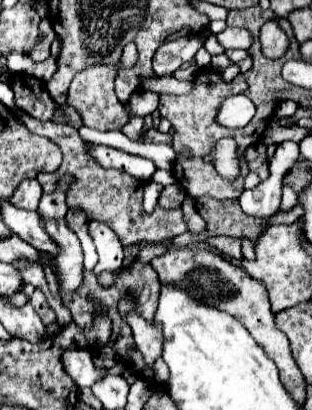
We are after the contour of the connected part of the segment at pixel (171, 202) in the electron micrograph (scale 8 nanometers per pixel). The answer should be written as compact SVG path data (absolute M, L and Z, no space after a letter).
M169 184L161 190L159 194L159 206L163 210L175 210L175 208L181 208L181 202L185 200L185 192L179 184Z

